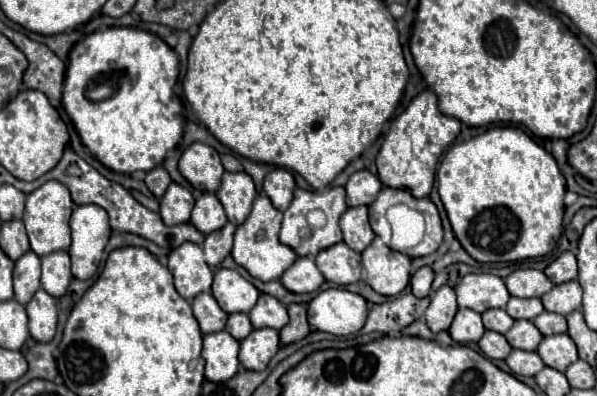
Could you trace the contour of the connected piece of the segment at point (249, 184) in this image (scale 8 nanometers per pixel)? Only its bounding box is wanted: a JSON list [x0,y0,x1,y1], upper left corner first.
[217,171,257,227]

